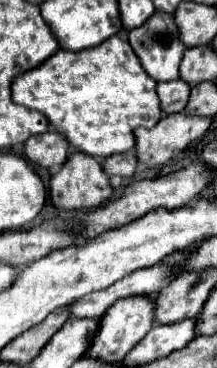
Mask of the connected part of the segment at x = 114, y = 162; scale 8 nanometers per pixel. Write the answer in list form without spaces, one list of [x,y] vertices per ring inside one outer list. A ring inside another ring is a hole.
[[[134,150],[126,152],[126,154],[114,154],[110,158],[104,160],[104,170],[108,176],[124,176],[124,178],[132,178],[138,170],[138,160]]]

